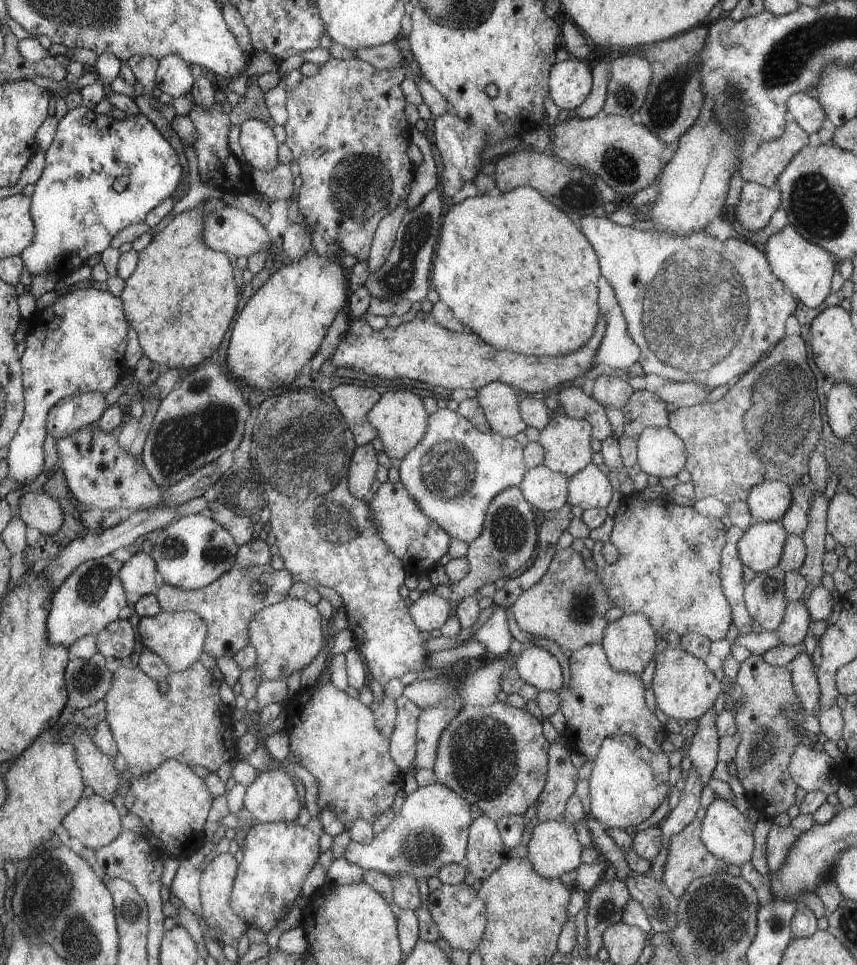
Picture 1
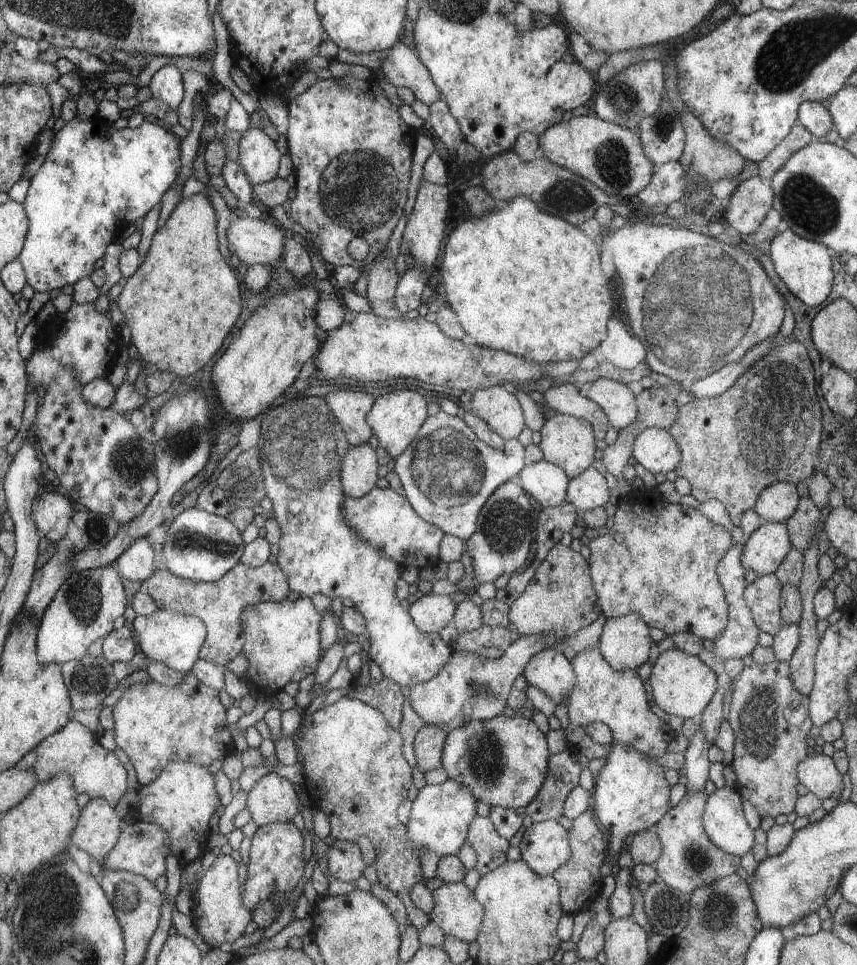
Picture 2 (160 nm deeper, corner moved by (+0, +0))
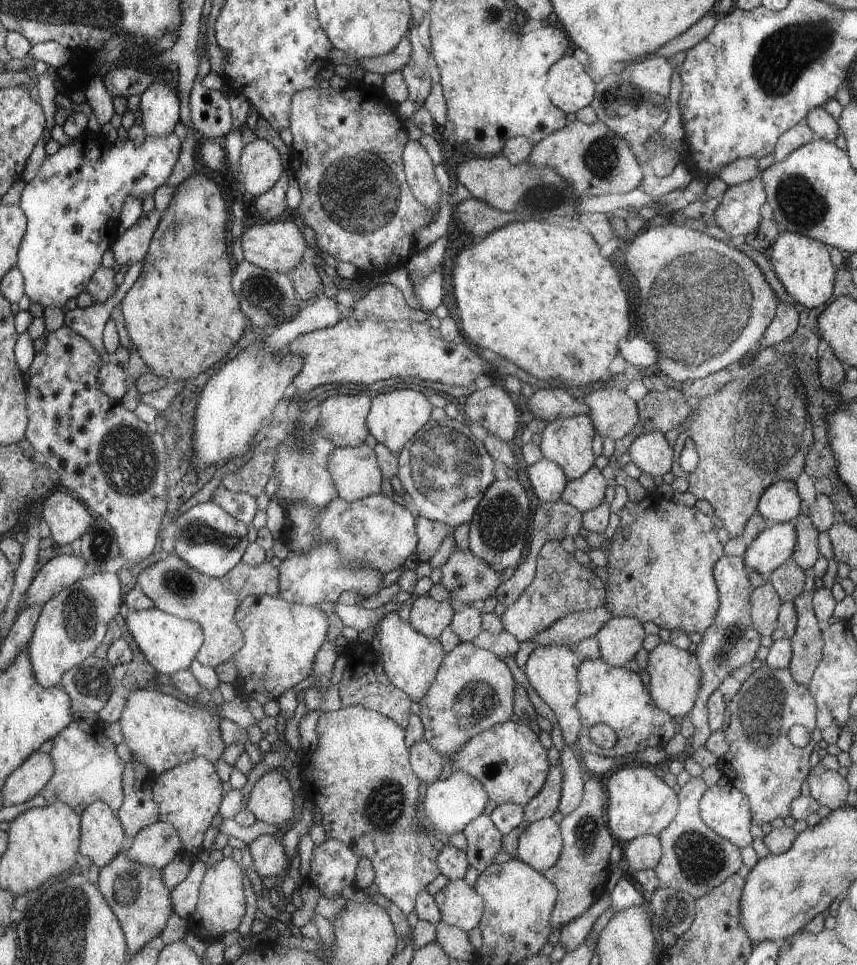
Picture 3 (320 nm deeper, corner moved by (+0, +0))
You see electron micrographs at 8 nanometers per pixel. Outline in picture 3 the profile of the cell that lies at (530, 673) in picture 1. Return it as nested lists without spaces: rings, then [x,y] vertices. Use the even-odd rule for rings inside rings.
[[[558,645],[536,647],[524,664],[524,672],[530,684],[554,711],[566,745],[574,744],[581,736],[581,711],[577,706],[579,690],[576,682],[576,670],[580,670],[580,666],[580,658],[571,648]]]

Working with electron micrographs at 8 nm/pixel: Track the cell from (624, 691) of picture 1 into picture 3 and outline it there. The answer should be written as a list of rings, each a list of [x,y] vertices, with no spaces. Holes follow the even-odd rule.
[[[602,658],[597,660],[584,660],[580,666],[581,694],[580,701],[577,702],[581,711],[581,736],[578,737],[578,746],[583,753],[594,753],[605,757],[616,757],[630,753],[636,753],[645,750],[648,746],[652,748],[664,748],[666,743],[680,730],[680,725],[674,722],[674,718],[665,710],[656,708],[656,704],[652,704],[653,698],[648,694],[644,682],[640,680],[640,676],[636,672],[628,672],[626,667],[611,667],[609,663]],[[594,725],[608,725],[617,734],[617,741],[611,749],[603,749],[597,743],[593,742],[592,736],[589,734],[590,729]]]

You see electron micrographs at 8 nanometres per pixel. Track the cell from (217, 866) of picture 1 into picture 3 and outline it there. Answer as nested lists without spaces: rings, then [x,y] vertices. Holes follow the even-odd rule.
[[[224,857],[214,865],[208,864],[200,885],[195,912],[188,920],[190,930],[208,942],[221,940],[224,934],[240,926],[244,910],[246,910],[246,898],[242,886],[242,868],[232,860],[232,857]]]

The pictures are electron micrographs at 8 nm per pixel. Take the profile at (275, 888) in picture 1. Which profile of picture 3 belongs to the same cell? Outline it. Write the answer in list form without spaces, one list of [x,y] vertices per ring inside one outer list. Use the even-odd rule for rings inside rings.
[[[260,835],[247,847],[252,856],[254,870],[262,879],[276,876],[279,882],[284,880],[290,864],[286,862],[282,840],[280,843],[274,835]]]

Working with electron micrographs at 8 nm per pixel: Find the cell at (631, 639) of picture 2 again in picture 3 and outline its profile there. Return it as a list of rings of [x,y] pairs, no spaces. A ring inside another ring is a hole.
[[[616,617],[596,634],[601,658],[611,667],[624,667],[642,646],[646,632],[640,620],[634,617]]]

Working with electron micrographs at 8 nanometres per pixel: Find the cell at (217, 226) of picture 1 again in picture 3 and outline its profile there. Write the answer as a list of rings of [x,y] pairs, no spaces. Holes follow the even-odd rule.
[[[267,221],[256,224],[248,229],[243,229],[242,241],[237,244],[238,252],[249,263],[263,268],[265,271],[287,275],[292,269],[302,264],[304,250],[306,250],[306,238],[297,224],[292,221]]]

